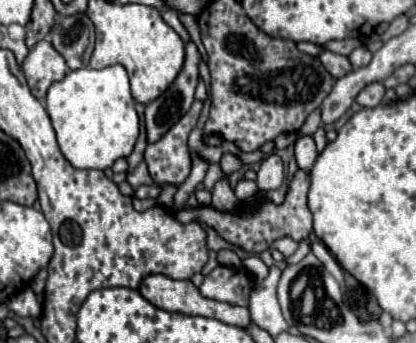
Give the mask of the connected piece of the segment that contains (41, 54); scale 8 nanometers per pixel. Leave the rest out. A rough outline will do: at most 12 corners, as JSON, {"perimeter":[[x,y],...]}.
{"perimeter":[[40,41],[22,71],[32,95],[48,87],[68,73],[64,57],[50,41]]}

